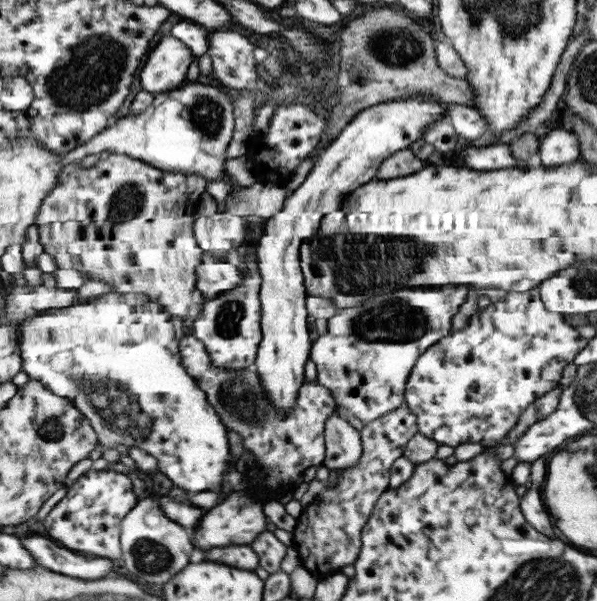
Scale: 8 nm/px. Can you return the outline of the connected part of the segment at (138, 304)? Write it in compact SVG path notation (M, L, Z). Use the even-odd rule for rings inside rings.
M111 292L101 296L97 296L88 303L79 303L67 308L51 308L45 312L35 313L31 318L26 318L20 324L20 345L22 346L22 359L24 362L23 371L32 380L43 382L55 394L61 395L63 398L70 398L74 401L74 405L85 414L92 422L93 428L97 431L99 444L105 448L117 448L117 444L127 446L136 446L141 450L145 450L158 458L159 468L175 482L177 486L181 486L185 492L190 494L215 491L221 488L223 484L229 483L232 492L243 491L248 488L249 477L247 473L238 472L235 469L229 471L229 462L231 462L231 448L229 448L229 429L221 422L220 414L211 406L208 401L208 394L202 390L200 384L193 375L185 370L183 358L181 354L181 339L187 334L182 329L183 318L176 314L171 314L165 307L158 302L153 302L146 294L121 294L119 292Z

